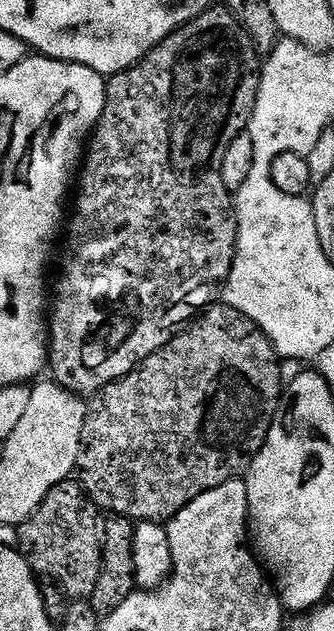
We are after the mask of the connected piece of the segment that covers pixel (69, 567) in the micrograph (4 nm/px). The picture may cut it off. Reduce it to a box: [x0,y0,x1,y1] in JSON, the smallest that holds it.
[16,482,103,601]

